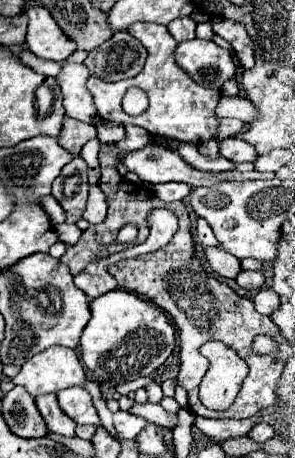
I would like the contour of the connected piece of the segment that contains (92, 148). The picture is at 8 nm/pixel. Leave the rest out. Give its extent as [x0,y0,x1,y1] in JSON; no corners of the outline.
[79,137,101,185]

